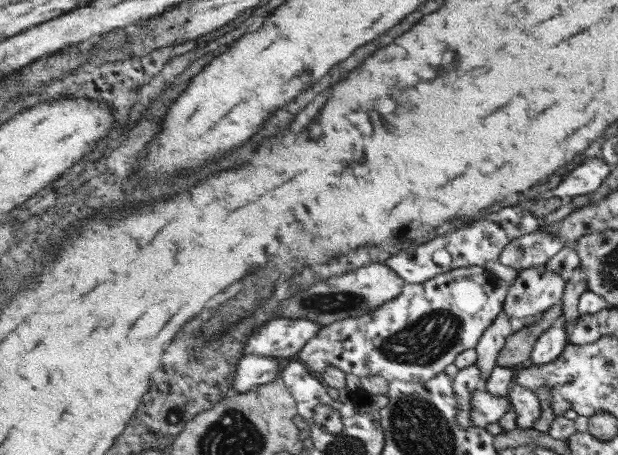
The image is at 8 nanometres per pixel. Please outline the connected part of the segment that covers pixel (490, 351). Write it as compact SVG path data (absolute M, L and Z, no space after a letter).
M506 311L498 315L493 326L488 327L484 335L481 336L481 341L477 345L478 360L477 363L482 369L482 380L478 389L486 391L486 384L492 371L498 366L498 357L501 351L506 347L508 338L516 330L516 324L510 320L510 315Z

